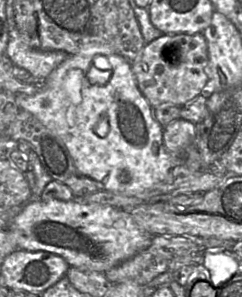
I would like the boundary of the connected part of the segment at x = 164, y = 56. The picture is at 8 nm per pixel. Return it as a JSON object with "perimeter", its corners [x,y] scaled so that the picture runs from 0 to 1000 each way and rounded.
{"perimeter":[[[839,111],[669,114],[599,148],[545,209],[566,290],[628,364],[657,354],[756,357],[835,316],[860,276],[860,165]]]}

